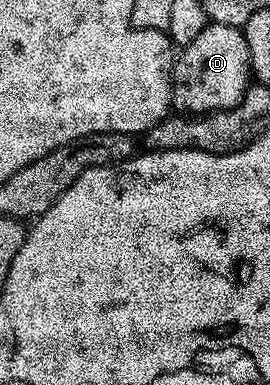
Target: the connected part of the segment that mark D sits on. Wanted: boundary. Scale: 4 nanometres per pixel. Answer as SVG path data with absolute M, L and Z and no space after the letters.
M209 23L208 27L194 38L194 42L179 49L172 66L172 108L180 114L203 114L230 110L242 102L246 90L253 79L250 66L250 50L246 50L246 38L243 31L230 26Z

